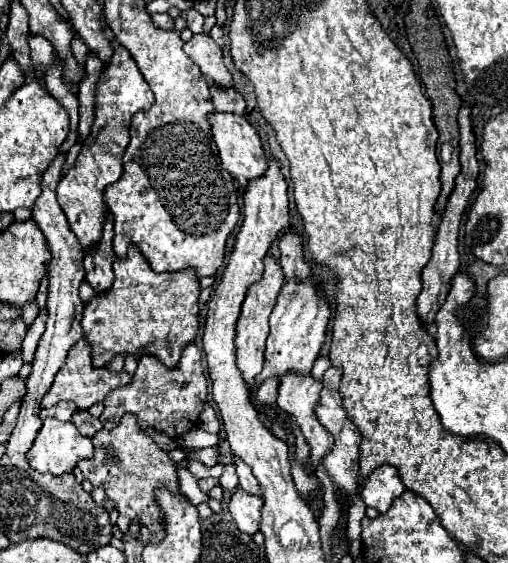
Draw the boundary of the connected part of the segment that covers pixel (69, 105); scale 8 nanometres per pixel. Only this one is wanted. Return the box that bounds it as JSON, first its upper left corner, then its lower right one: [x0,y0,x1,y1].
[30,36,78,152]

